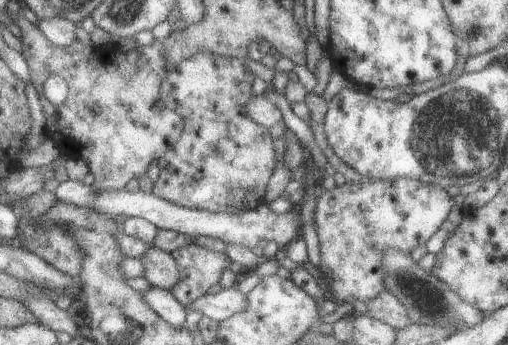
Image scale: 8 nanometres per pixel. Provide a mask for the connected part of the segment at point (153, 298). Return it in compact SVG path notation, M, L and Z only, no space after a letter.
M149 283L147 289L140 295L171 328L179 328L185 324L184 313L178 311L177 302L169 291L163 290L159 286L151 286Z

